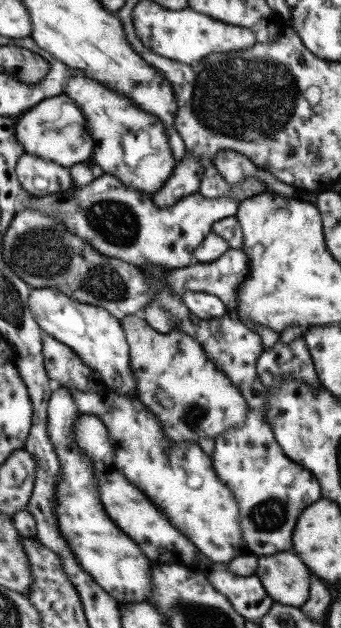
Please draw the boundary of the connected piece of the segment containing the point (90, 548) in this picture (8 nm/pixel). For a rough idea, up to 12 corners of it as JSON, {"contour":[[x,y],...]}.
{"contour":[[53,386],[51,510],[71,554],[120,605],[144,602],[150,563],[100,507],[75,447],[76,409]]}

